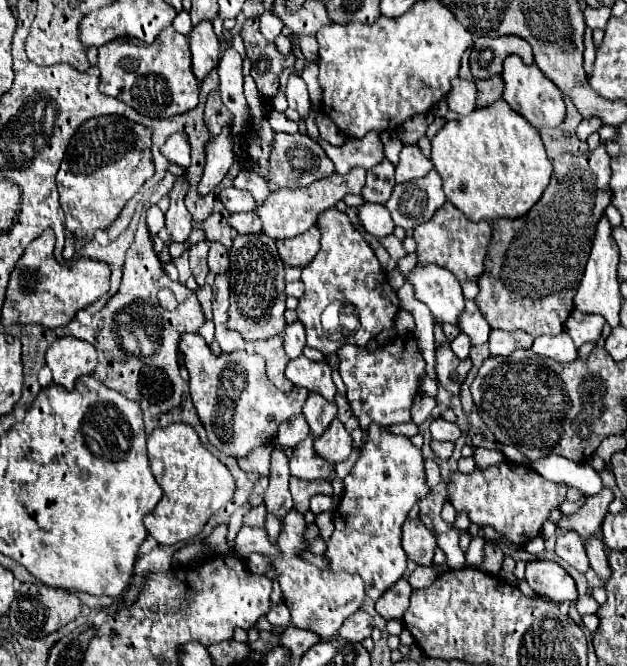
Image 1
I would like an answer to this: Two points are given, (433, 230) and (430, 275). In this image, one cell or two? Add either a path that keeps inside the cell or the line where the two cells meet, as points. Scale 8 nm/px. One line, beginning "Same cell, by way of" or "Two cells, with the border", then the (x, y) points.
Two cells, with the border (416, 267), (440, 266), (452, 272), (461, 283)

